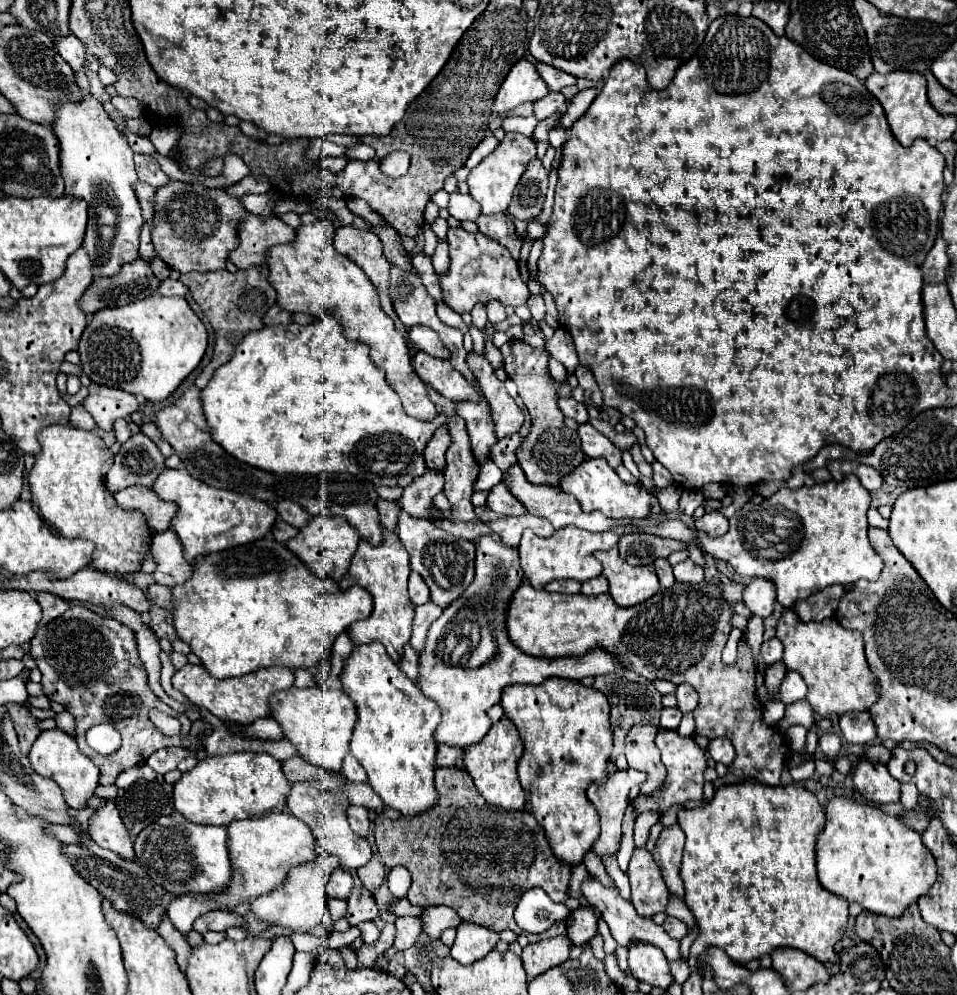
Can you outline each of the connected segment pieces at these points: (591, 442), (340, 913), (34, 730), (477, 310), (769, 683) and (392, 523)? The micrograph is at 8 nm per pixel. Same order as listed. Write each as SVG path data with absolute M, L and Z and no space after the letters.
M590 423L580 425L578 435L582 439L582 449L588 457L604 457L614 471L622 465L622 451L606 435L596 431Z
M330 898L328 901L328 908L332 917L332 921L335 922L345 916L347 902L341 899Z
M8 703L6 705L8 715L12 717L14 729L18 733L18 741L20 741L20 751L24 755L28 755L32 743L38 739L38 735L42 733L40 729L40 719L32 717L30 709L26 705L18 705L18 703Z
M484 303L474 305L474 309L470 311L470 315L472 315L472 323L474 323L478 329L484 329L484 327L486 327L488 319L486 319L486 309L484 309Z
M778 661L776 665L766 667L766 687L768 687L770 695L778 693L778 687L780 687L780 683L782 683L784 675L786 675L786 667L784 667L784 663L782 663L782 661Z
M378 499L378 513L380 513L380 521L382 521L384 529L396 533L396 531L398 531L400 505L398 505L396 501L384 501L384 499Z

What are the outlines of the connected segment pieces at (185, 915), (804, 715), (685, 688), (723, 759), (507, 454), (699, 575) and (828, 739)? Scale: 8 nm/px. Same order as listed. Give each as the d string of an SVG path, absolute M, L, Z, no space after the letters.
M182 895L182 897L174 899L174 901L168 905L166 913L168 913L172 925L174 925L182 935L188 935L188 933L194 929L194 927L192 927L194 921L196 921L200 915L204 915L204 913L208 913L208 911L212 911L212 909L216 909L216 903L206 903L206 901L202 901L200 897L194 897L194 895Z
M796 701L792 705L786 705L786 713L778 723L778 731L784 735L786 729L792 725L802 725L808 729L812 727L812 723L814 723L814 711L808 705L808 701Z
M680 685L676 689L676 699L678 699L678 709L682 713L692 713L698 705L698 695L694 693L694 689L690 685Z
M716 737L710 741L708 745L708 751L710 751L710 757L718 763L724 763L724 765L730 765L736 757L736 751L734 751L734 745L724 739L724 737Z
M514 433L512 437L504 437L504 441L496 443L496 449L492 449L492 461L502 469L504 477L508 475L510 467L518 465L518 447L522 443L522 437Z
M686 559L678 565L674 565L674 577L676 577L676 581L682 581L682 583L702 583L704 571L702 571L700 565Z
M832 731L830 733L824 733L820 737L820 749L822 749L822 753L828 759L834 759L838 755L838 751L840 751L840 739L838 739L838 735L834 735Z

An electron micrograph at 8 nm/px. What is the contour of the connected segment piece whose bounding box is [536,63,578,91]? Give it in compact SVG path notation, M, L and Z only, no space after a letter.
M536 63L536 69L542 75L542 79L546 81L550 91L560 91L560 89L564 89L568 85L576 85L576 81L578 81L576 77L570 77L568 73L560 73L560 69L552 69L548 65Z

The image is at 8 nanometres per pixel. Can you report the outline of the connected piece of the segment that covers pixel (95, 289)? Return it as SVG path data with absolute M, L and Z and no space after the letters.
M136 259L134 263L124 265L120 273L108 281L94 281L84 293L80 307L86 313L96 313L106 307L128 305L138 299L154 295L160 287L160 279L152 273L150 263Z

